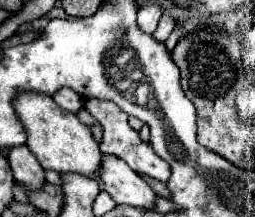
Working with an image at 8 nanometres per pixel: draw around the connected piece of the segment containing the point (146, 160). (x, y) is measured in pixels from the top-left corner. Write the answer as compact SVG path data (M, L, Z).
M91 98L87 100L85 104L85 110L91 112L91 116L97 118L97 122L103 126L103 140L101 140L101 152L105 154L113 154L121 160L125 160L129 164L131 170L135 170L137 174L143 174L143 176L151 176L155 180L161 180L161 182L167 182L169 176L171 176L171 170L169 170L169 164L159 158L153 148L149 144L143 144L141 138L139 138L139 132L135 132L129 122L127 122L127 116L125 112L115 104L115 102L107 102L107 100L97 100L97 98Z

